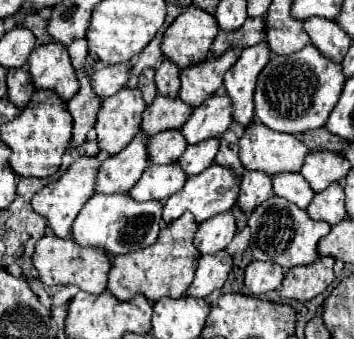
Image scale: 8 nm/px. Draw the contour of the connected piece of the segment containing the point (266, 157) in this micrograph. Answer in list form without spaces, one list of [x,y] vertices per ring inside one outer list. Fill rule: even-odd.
[[[251,123],[245,129],[243,137],[239,139],[239,159],[241,159],[243,167],[249,171],[263,171],[269,177],[273,177],[277,173],[297,173],[303,167],[307,153],[309,153],[307,147],[295,135],[277,133],[265,125],[257,125],[257,123]]]

